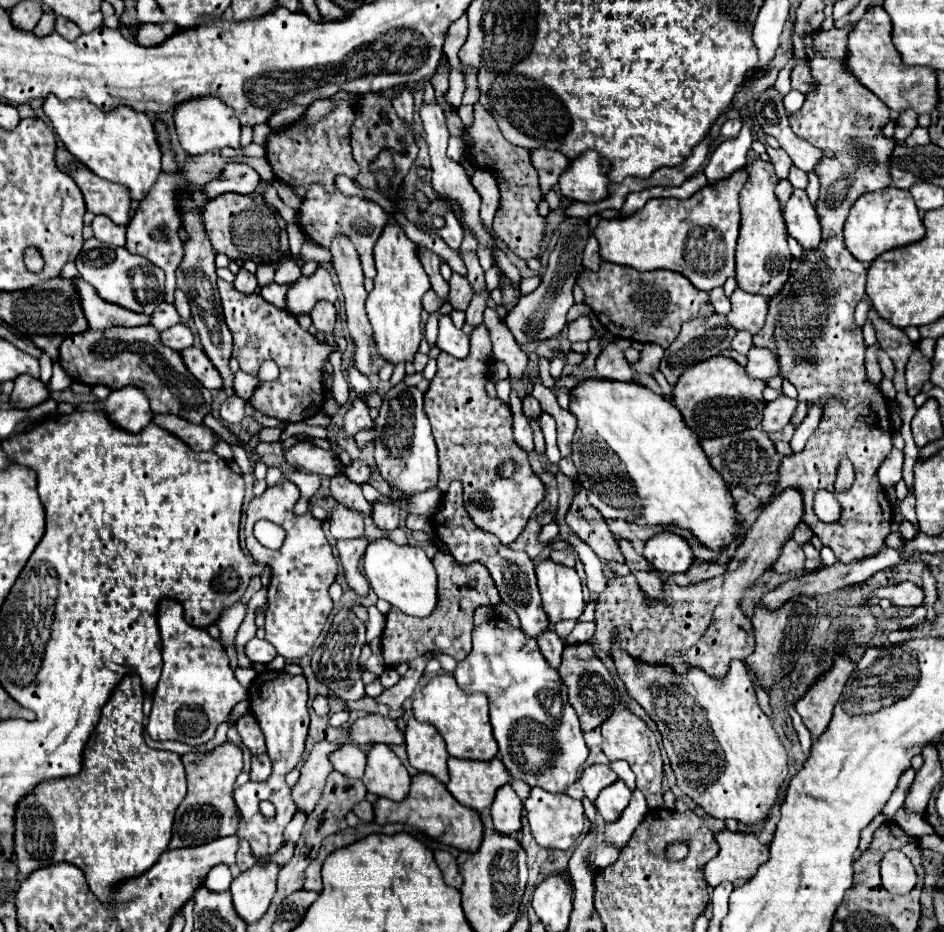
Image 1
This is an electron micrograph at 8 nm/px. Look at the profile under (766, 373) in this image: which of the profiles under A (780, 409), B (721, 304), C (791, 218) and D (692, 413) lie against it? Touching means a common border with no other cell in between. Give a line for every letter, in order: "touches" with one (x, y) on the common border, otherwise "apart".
A: apart
B: apart
C: apart
D: touches (753, 377)

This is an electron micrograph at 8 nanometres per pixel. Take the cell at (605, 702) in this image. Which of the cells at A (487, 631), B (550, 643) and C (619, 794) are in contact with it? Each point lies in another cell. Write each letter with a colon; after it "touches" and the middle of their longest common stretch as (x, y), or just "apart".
A: touches (568, 701)
B: touches (561, 656)
C: apart

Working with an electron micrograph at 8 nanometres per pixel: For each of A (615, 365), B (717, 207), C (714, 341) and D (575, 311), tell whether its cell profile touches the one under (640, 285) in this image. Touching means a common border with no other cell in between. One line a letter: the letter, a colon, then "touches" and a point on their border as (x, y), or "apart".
A: touches (623, 338)
B: touches (658, 269)
C: touches (688, 321)
D: touches (589, 307)

